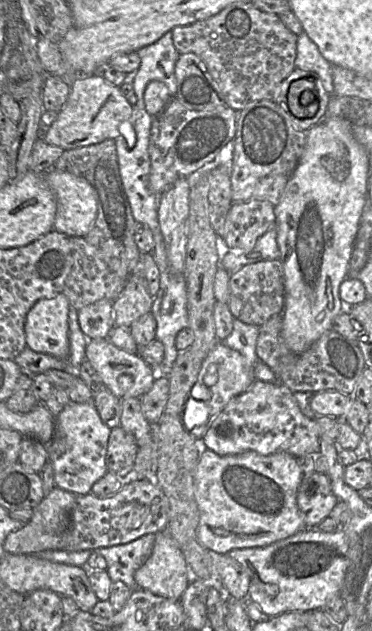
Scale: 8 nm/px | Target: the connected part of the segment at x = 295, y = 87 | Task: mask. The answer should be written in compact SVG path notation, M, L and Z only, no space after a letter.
M307 80L293 82L288 91L288 106L291 113L299 118L312 118L319 109L316 86Z

